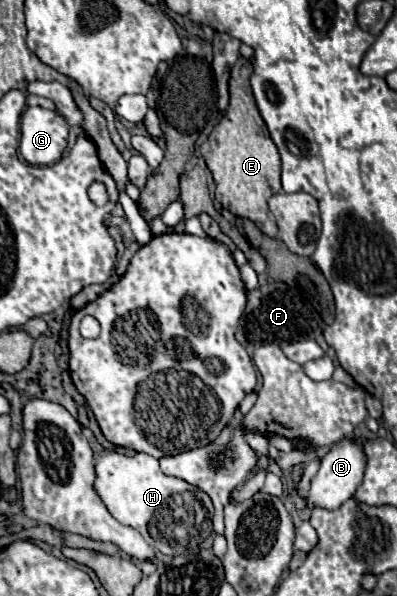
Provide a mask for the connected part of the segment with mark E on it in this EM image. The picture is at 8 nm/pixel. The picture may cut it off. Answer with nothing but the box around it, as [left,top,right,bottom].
[201,58,281,238]

